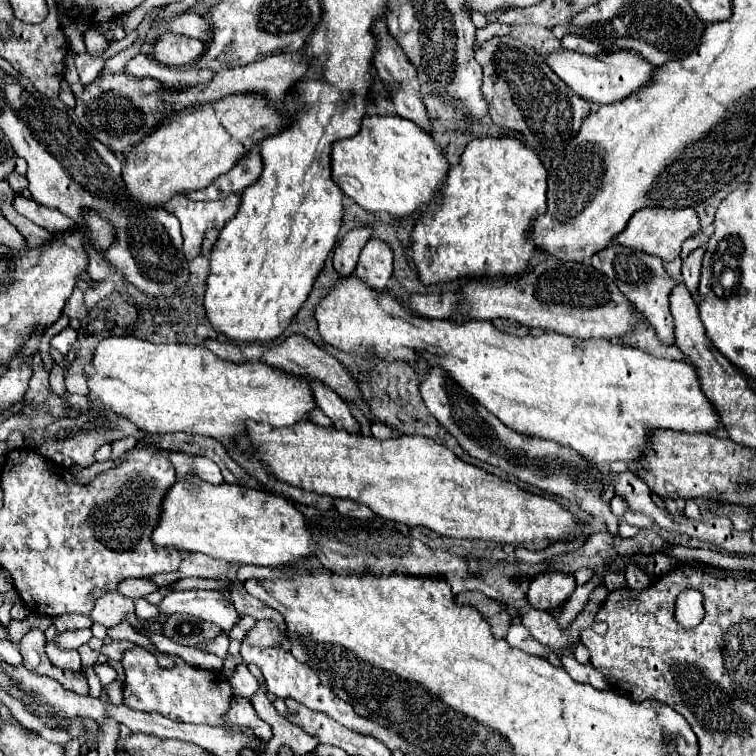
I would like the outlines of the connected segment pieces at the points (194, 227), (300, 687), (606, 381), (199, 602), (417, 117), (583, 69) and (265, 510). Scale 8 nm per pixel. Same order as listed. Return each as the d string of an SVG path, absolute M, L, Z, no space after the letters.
M175 196L165 204L165 210L177 216L183 234L183 252L187 262L201 254L205 232L211 228L221 230L225 222L237 212L239 196L227 196L217 202L193 202L185 196Z
M243 644L241 648L241 656L243 656L243 662L253 662L265 676L265 682L267 682L267 690L271 694L275 694L277 698L293 698L297 702L301 702L303 706L311 708L311 710L317 710L317 712L325 712L329 718L333 718L335 722L359 732L359 734L367 734L367 736L375 736L377 740L381 740L389 750L411 750L411 744L403 742L399 736L393 736L387 728L377 728L377 724L373 724L371 720L365 720L361 716L357 716L353 712L353 706L351 704L345 704L343 700L339 700L337 696L333 696L333 692L325 686L321 686L319 682L319 676L305 664L297 662L289 652L281 650L279 646L273 646L273 648L253 648L253 646L247 646Z
M355 274L341 278L339 284L317 304L315 320L323 340L339 350L357 354L373 352L379 358L405 362L413 362L417 354L423 354L429 364L441 364L461 388L465 388L509 428L525 436L569 446L593 464L615 460L633 464L641 460L651 446L651 432L657 428L715 432L723 426L721 416L701 390L693 364L657 358L633 346L605 344L605 340L567 340L555 332L515 338L499 332L487 320L469 320L463 324L453 320L425 320L405 312L401 302L389 292L373 292L373 288L361 284Z
M187 590L171 592L159 604L159 614L189 614L193 618L213 622L221 630L231 630L239 622L239 614L217 590Z
M377 22L373 26L373 32L377 34L377 52L375 52L373 64L377 68L379 80L391 90L391 102L395 104L397 114L415 122L417 126L429 130L431 124L429 124L425 106L421 104L421 92L419 92L419 84L417 84L417 74L413 72L413 64L409 64L409 60L405 60L405 52L401 52L401 46L393 40L393 36L389 36L385 22Z
M563 50L545 56L545 62L553 68L553 72L581 98L593 104L615 104L639 90L647 88L653 82L655 66L649 64L635 50L619 50L619 52L603 52L601 56L585 56L579 52Z
M185 476L177 480L161 500L161 514L157 526L151 534L153 544L157 546L173 546L177 550L201 552L213 556L217 560L225 560L229 564L255 564L255 566L281 566L295 564L301 558L313 556L313 540L309 540L309 532L305 528L305 520L301 512L297 512L295 504L283 496L261 492L237 484L209 484L197 476Z

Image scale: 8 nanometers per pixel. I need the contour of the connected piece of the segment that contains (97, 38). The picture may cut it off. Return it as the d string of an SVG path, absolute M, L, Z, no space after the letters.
M91 28L89 32L85 32L84 43L88 52L101 52L107 48L107 40L103 38L101 32L97 32L95 28Z

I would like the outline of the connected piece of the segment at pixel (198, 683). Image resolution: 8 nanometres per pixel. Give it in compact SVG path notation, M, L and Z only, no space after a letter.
M133 646L131 650L125 652L123 656L123 668L125 668L125 686L123 686L123 704L133 708L133 710L145 710L145 712L159 712L169 720L179 720L179 722L191 722L191 724L209 724L209 726L219 726L229 732L241 732L247 738L257 738L253 730L239 728L239 726L229 726L225 720L225 714L229 712L233 690L231 684L225 676L219 672L203 670L189 666L187 662L179 660L173 670L161 668L155 660L153 654L149 654L141 646Z

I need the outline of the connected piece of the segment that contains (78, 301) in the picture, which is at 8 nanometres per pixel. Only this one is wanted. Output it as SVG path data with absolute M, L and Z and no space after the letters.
M77 288L77 290L73 292L73 296L71 296L71 300L67 300L63 314L65 314L67 318L71 318L71 320L73 320L73 318L83 320L83 318L87 316L87 308L85 308L85 304L83 304L83 292L81 292L81 288Z

